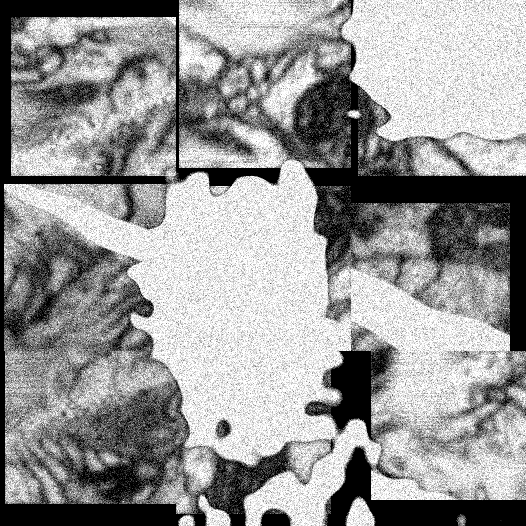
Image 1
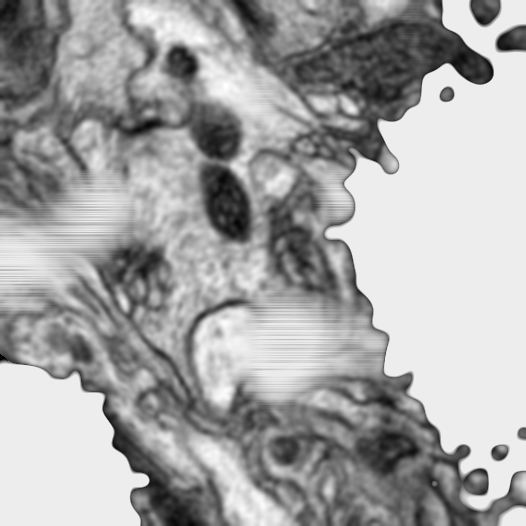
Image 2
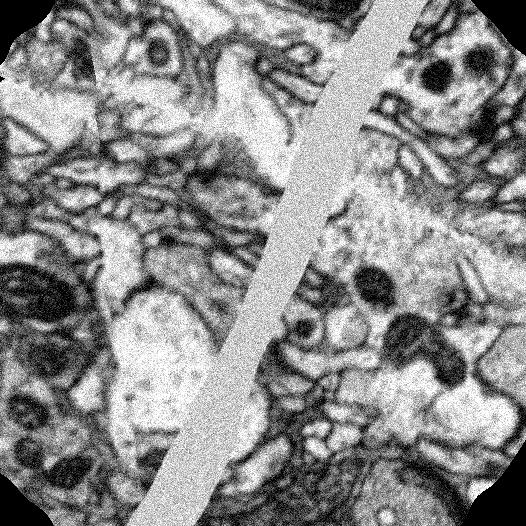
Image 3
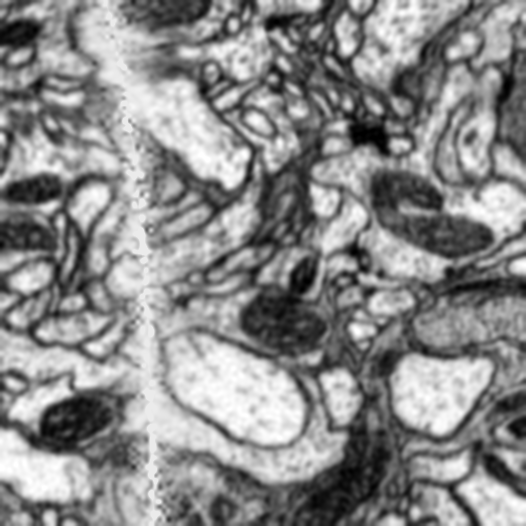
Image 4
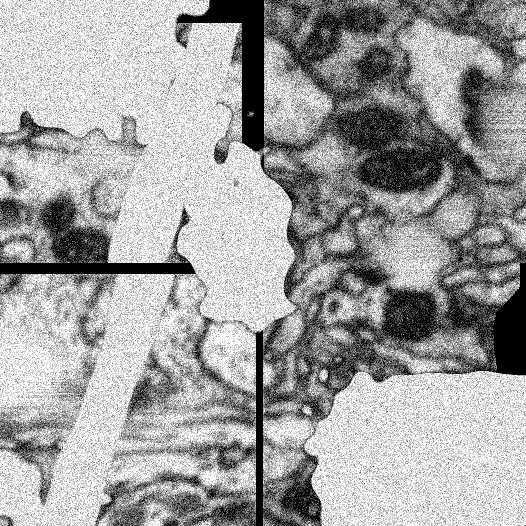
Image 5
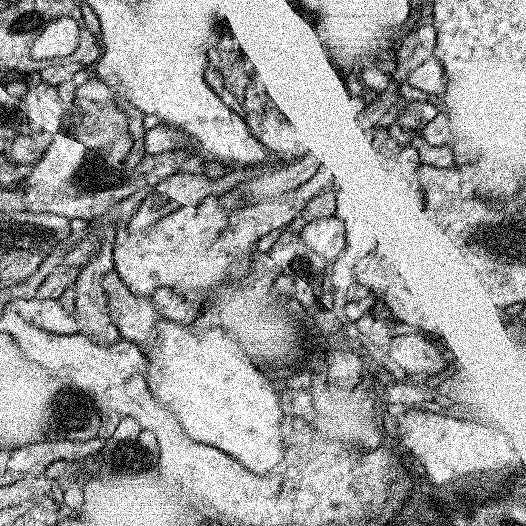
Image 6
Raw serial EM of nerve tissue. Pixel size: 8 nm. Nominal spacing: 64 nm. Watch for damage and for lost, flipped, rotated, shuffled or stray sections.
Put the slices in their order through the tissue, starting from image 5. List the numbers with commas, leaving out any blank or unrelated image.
5, 2, 3, 1, 4, 6

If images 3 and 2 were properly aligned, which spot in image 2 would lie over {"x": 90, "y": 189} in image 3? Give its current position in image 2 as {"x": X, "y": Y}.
{"x": 407, "y": 405}

